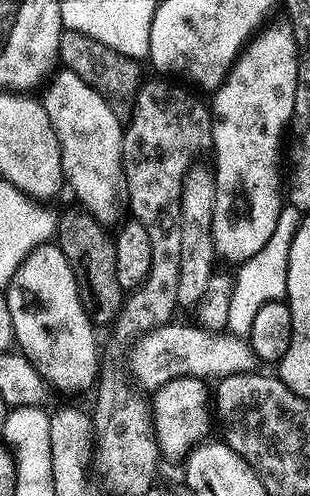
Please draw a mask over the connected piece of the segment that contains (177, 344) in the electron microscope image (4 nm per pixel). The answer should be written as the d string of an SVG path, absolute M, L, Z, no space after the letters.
M170 323L164 325L163 328L146 333L132 348L133 355L129 363L133 367L133 373L137 376L138 381L150 391L156 391L168 381L177 380L180 377L198 377L202 379L213 377L212 379L220 379L239 375L240 373L252 373L258 368L257 356L253 354L253 349L246 338L234 337L228 331L211 333L207 329L202 329L200 324L197 323L193 323L193 325L177 324Z

